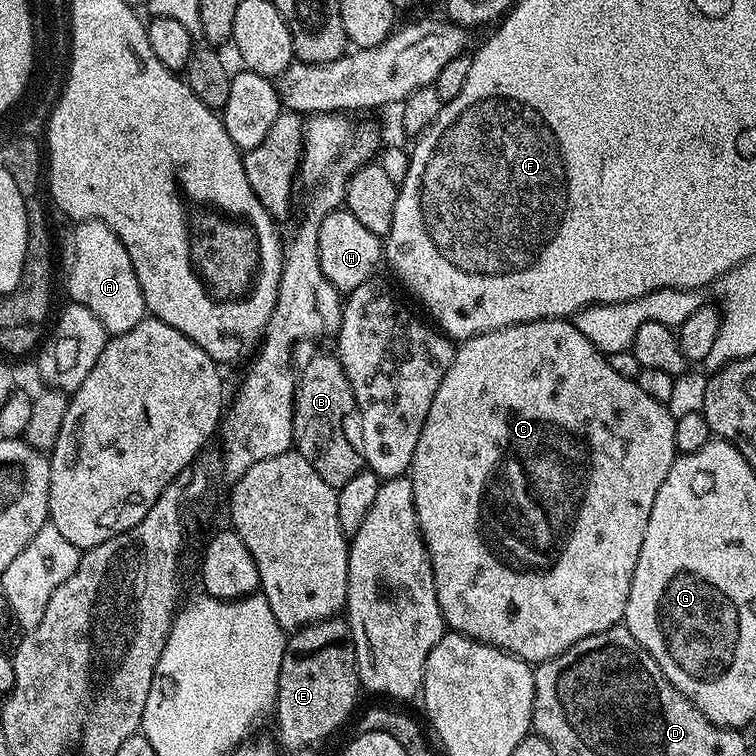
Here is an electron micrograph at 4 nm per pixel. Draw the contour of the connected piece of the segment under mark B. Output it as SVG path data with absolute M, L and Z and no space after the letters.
M312 356L305 362L304 369L299 369L294 394L292 443L295 451L306 458L310 466L314 466L318 478L322 478L326 486L337 490L346 486L346 482L350 482L350 478L365 467L359 447L344 429L344 419L353 415L355 406L350 378L346 378L346 370L342 370L339 356Z

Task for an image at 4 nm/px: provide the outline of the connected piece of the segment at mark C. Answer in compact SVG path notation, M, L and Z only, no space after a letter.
M571 319L535 320L534 322L511 324L505 328L471 336L468 340L463 341L457 347L454 354L454 362L450 362L450 370L446 370L442 382L438 382L438 391L434 394L434 402L430 402L430 410L426 413L426 422L422 426L422 434L418 434L418 446L414 446L414 458L410 469L414 510L416 511L424 545L428 551L430 566L434 570L434 590L438 594L438 606L442 610L442 618L445 625L451 631L460 632L472 640L489 644L495 648L501 648L503 652L517 656L520 660L527 660L533 666L562 654L567 648L574 646L574 642L578 642L590 634L598 634L602 630L610 630L617 627L624 619L626 602L630 598L630 586L634 578L634 566L638 566L638 554L642 550L642 538L646 534L646 522L650 522L650 510L654 510L654 498L658 498L658 486L662 486L662 482L666 482L666 474L678 455L674 446L675 425L676 417L670 414L668 405L662 402L654 402L654 398L649 398L636 385L635 380L622 378L622 374L614 371L610 367L607 355L598 351L594 346L594 342L590 342L586 338L586 334L582 334L582 330L578 330Z

